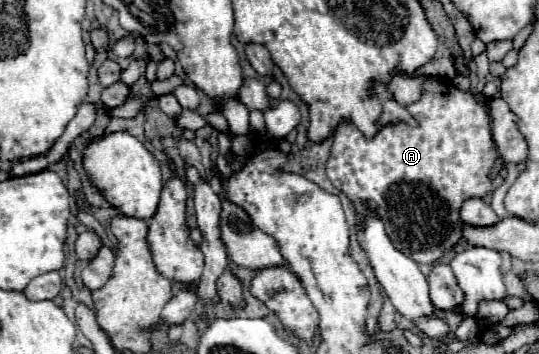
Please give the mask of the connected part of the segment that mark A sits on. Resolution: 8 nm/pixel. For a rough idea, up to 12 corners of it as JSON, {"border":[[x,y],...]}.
{"border":[[430,77],[418,127],[334,133],[326,175],[434,265],[494,191],[492,119]]}

